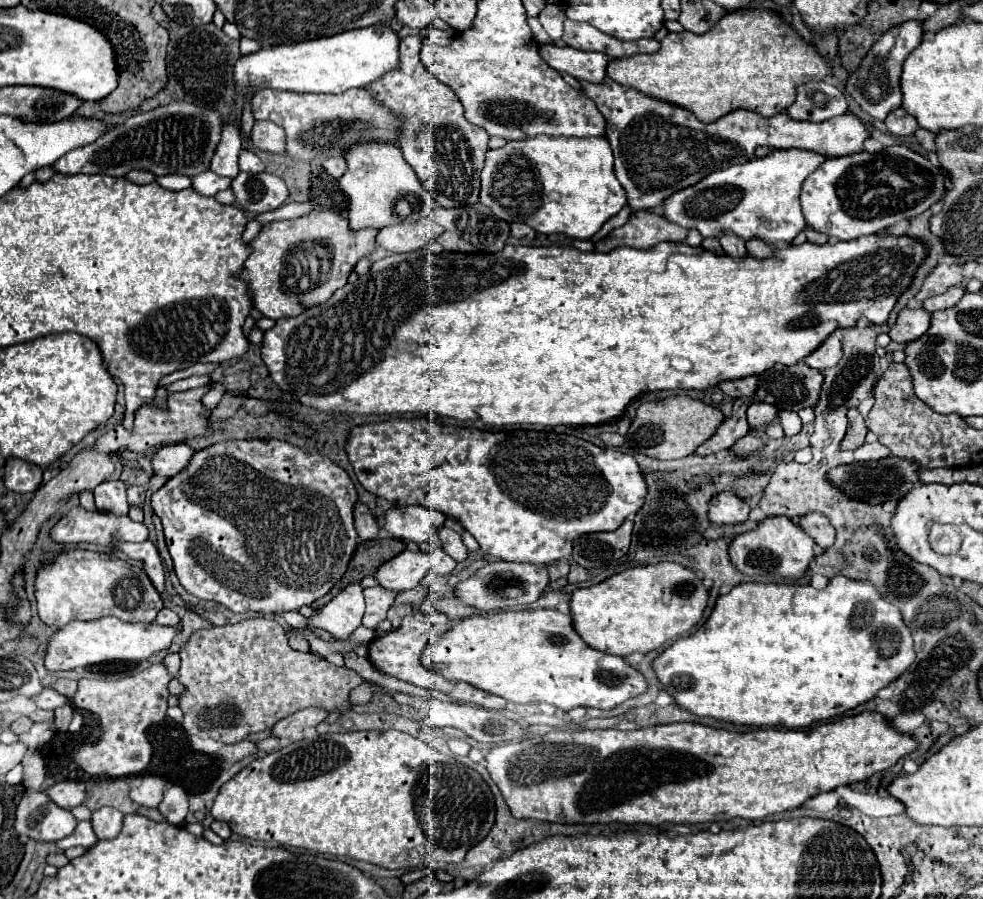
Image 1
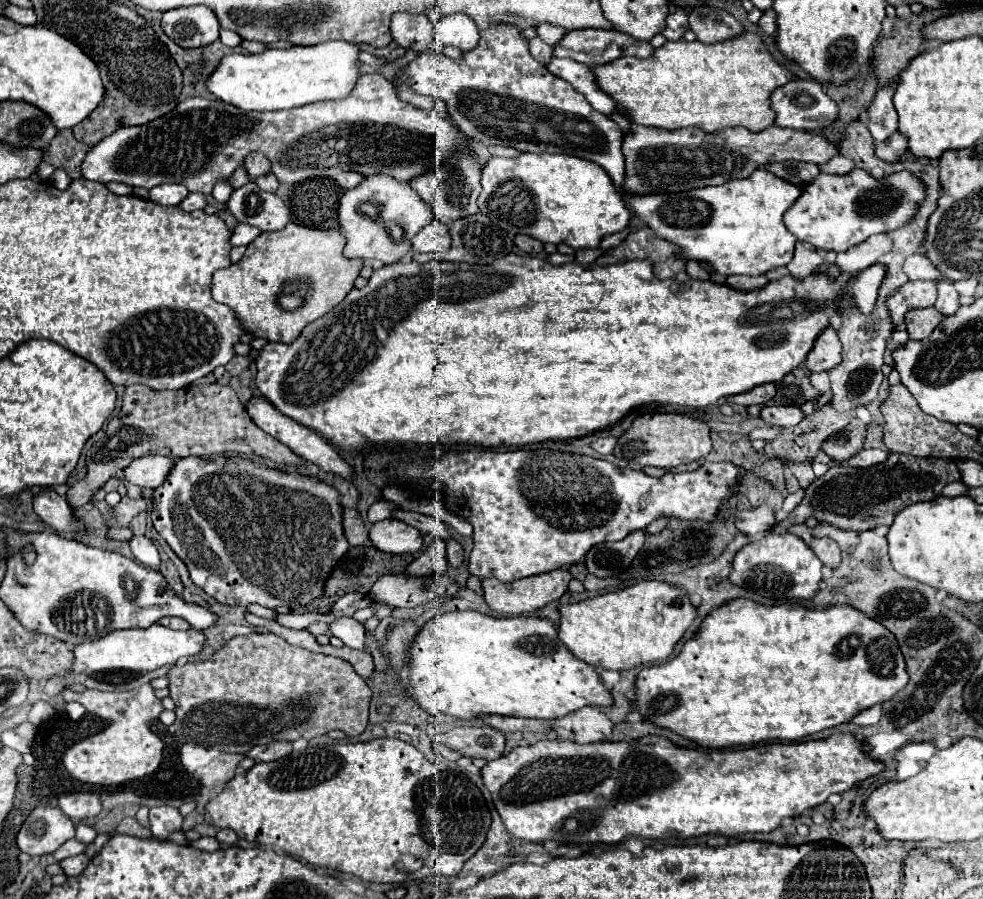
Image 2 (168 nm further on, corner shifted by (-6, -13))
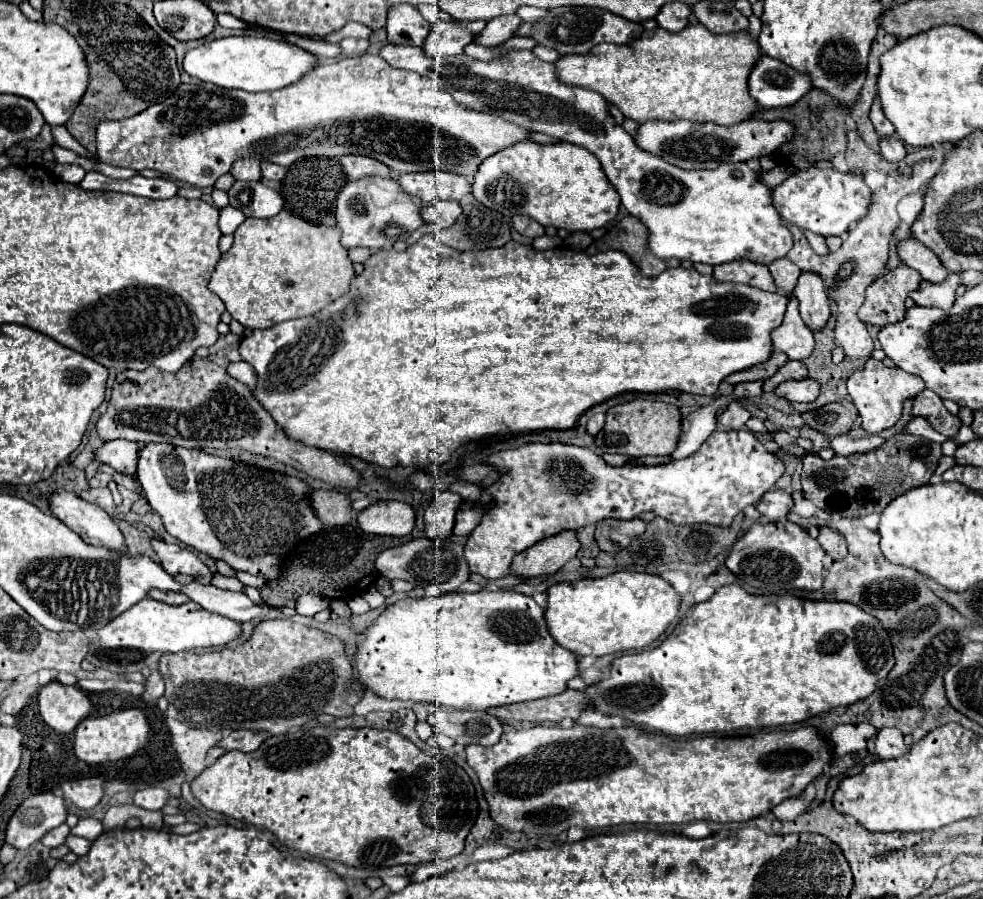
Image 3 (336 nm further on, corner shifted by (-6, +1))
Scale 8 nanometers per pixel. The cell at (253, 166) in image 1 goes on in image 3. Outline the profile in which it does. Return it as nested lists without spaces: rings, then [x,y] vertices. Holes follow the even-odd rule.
[[[261,162],[261,174],[267,180],[283,180],[285,176],[285,168],[279,164],[271,164],[271,162]]]

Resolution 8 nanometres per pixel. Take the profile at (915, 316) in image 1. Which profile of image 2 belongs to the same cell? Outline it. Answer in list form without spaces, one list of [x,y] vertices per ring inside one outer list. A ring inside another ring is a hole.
[[[917,308],[907,314],[903,328],[907,330],[909,340],[923,340],[931,336],[931,332],[935,330],[935,326],[939,326],[941,320],[943,316],[935,308]]]

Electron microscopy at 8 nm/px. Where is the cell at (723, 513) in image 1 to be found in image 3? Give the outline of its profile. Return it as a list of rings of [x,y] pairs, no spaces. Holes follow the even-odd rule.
[[[773,488],[769,490],[763,500],[759,502],[757,510],[761,512],[761,516],[767,520],[767,522],[777,522],[781,518],[785,518],[789,514],[789,510],[793,508],[793,498],[789,492],[785,490],[779,490],[779,488]]]

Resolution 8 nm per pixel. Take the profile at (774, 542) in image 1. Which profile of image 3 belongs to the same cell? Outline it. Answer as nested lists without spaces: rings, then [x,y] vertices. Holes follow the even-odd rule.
[[[793,522],[753,524],[733,546],[727,568],[747,586],[759,592],[791,592],[819,590],[823,586],[823,556],[825,550],[807,530]]]

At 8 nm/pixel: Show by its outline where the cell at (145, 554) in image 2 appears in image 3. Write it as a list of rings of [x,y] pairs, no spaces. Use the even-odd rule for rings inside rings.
[[[153,540],[153,548],[159,556],[161,566],[169,572],[169,574],[189,574],[195,576],[195,582],[199,584],[209,584],[213,578],[213,572],[209,570],[209,566],[191,550],[183,548],[183,546],[175,546],[175,544],[167,544],[163,540]]]

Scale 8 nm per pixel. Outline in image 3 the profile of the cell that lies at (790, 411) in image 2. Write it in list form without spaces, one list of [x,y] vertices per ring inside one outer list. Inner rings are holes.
[[[805,378],[805,380],[787,380],[783,384],[779,384],[775,388],[775,392],[787,400],[795,400],[795,402],[813,402],[819,392],[821,392],[821,384],[817,380]]]

